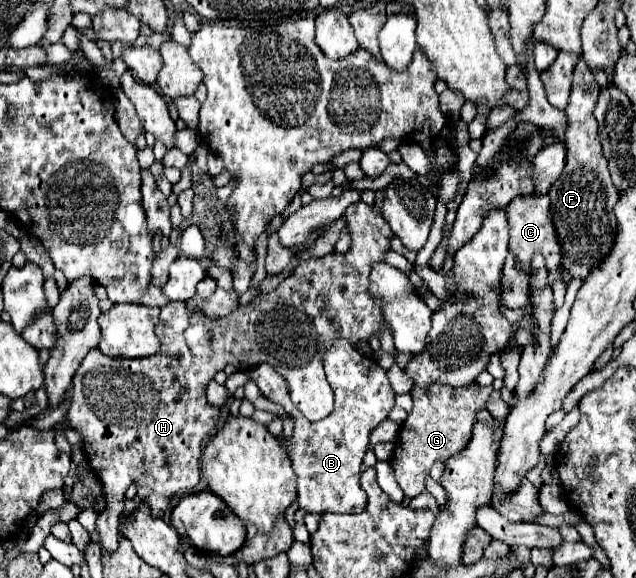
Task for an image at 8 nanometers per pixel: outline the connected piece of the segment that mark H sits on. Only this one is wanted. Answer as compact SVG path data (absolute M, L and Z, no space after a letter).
M360 201L346 209L346 221L348 231L352 231L352 247L348 253L340 255L334 251L322 259L300 261L274 291L258 295L250 301L250 305L240 305L226 317L208 319L200 311L188 315L188 303L182 301L162 307L158 323L162 353L158 353L158 357L146 357L146 361L126 361L124 357L106 357L98 347L86 353L76 375L72 377L70 397L64 397L70 401L64 423L82 435L82 449L88 465L104 485L106 509L98 515L96 521L102 549L114 551L118 547L118 517L124 509L124 493L132 481L138 481L138 497L152 507L154 517L164 515L170 499L176 493L188 491L198 485L202 451L206 443L216 435L220 423L220 409L212 407L206 401L206 385L226 365L248 371L266 361L286 377L292 403L304 413L306 419L320 421L322 417L332 413L334 391L330 389L330 383L326 383L322 355L338 337L344 337L354 345L356 341L368 341L374 333L378 335L380 327L384 325L380 305L368 293L368 275L370 265L374 261L382 261L384 251L390 247L388 239L392 237L384 217L376 209Z

